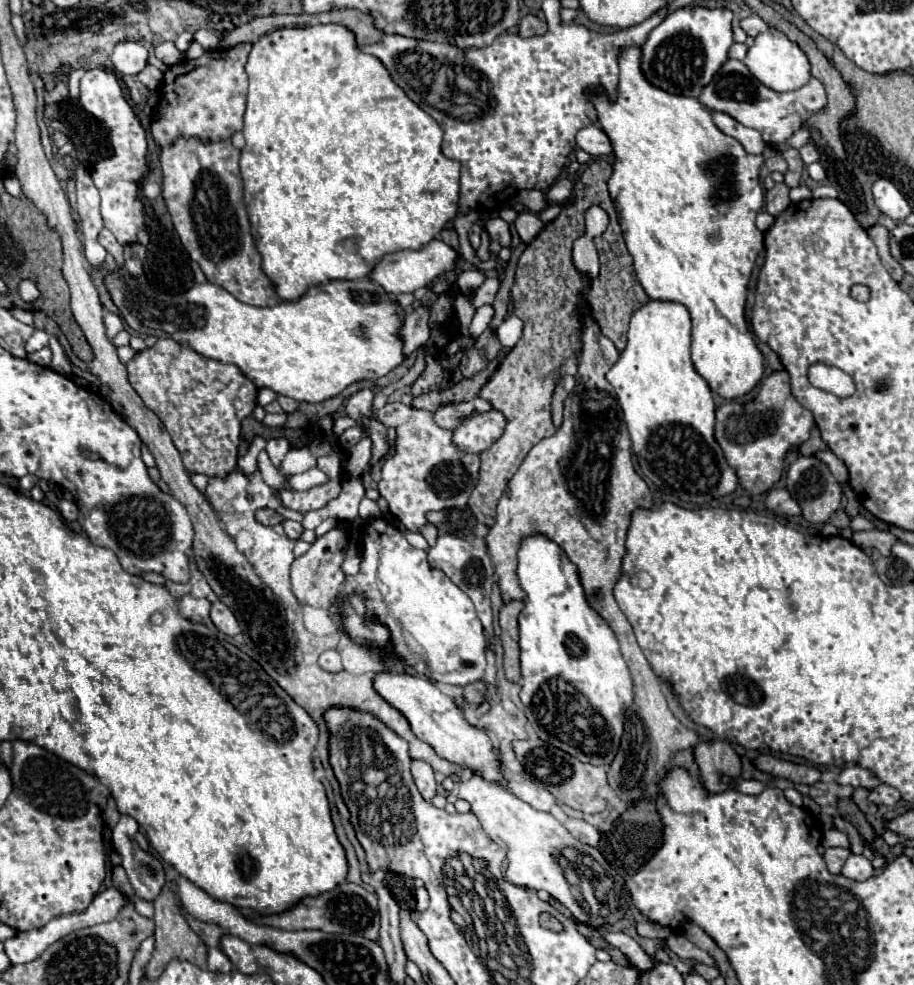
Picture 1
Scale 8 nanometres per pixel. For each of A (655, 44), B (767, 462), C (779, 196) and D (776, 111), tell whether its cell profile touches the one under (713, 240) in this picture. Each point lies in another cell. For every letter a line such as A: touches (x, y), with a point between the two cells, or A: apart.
A: touches (655, 85)
B: touches (732, 400)
C: touches (764, 199)
D: touches (785, 141)

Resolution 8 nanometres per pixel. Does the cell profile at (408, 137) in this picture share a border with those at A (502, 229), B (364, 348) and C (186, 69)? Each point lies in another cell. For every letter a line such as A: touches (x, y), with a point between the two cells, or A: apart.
A: apart
B: touches (321, 283)
C: touches (247, 87)

